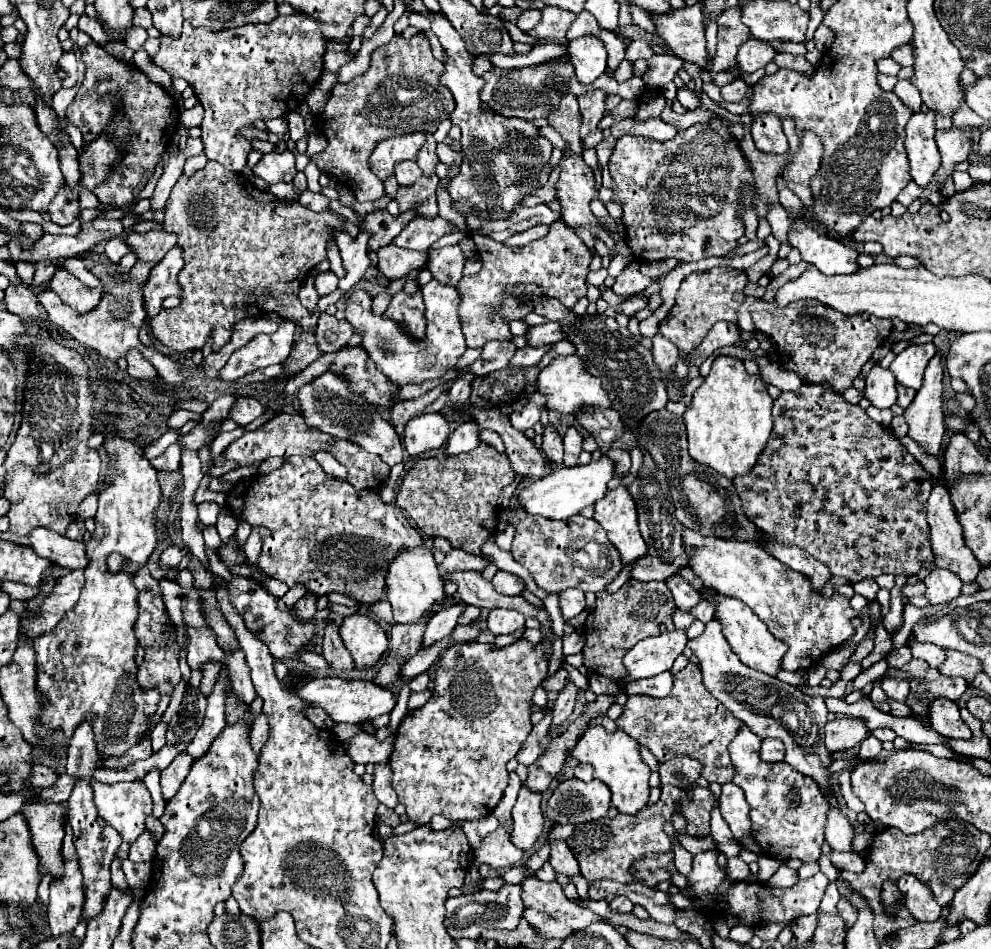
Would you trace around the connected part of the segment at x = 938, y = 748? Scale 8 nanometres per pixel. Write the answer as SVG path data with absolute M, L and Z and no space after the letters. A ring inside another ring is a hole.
M914 744L914 748L919 749L919 750L928 751L931 754L933 754L934 756L937 756L937 757L951 758L951 759L954 759L954 760L959 760L961 762L971 764L965 758L954 756L953 752L942 744L938 744L938 745Z

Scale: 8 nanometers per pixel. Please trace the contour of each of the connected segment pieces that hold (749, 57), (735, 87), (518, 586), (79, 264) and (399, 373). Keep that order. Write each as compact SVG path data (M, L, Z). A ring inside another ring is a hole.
M747 40L737 54L737 62L741 72L755 72L765 68L773 58L775 58L775 48L769 42L761 42L761 40Z
M737 78L733 84L725 84L721 86L721 96L727 100L727 102L741 102L741 98L745 98L749 86L745 84L743 78Z
M499 570L491 582L493 582L495 590L505 596L521 596L525 590L525 582L519 576L515 576L511 572L503 572L503 570Z
M69 257L65 259L64 267L78 277L85 285L96 288L99 287L100 281L93 276L86 268L86 264L94 263L93 259L80 259L78 257Z
M431 280L423 286L423 300L427 318L425 340L409 340L409 336L405 336L405 324L393 324L393 320L385 320L385 316L373 314L373 298L367 292L355 290L345 300L345 318L361 336L361 348L365 348L369 360L373 360L377 370L381 370L381 374L385 374L387 380L395 386L423 384L425 380L441 378L457 366L457 360L467 350L461 318L457 316L461 294L456 287Z

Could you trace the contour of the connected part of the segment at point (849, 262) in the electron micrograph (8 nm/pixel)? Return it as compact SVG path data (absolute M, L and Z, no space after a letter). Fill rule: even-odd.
M803 222L791 226L789 244L801 252L805 262L815 264L825 276L853 274L859 268L857 250L835 238L819 236L813 228L805 226Z

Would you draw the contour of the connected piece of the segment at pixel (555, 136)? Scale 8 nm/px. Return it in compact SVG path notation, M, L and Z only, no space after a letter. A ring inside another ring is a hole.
M551 126L540 127L539 134L541 134L541 136L545 136L545 138L547 138L553 144L553 148L559 148L561 150L568 148L567 143ZM563 144L565 144L565 146L563 146Z

